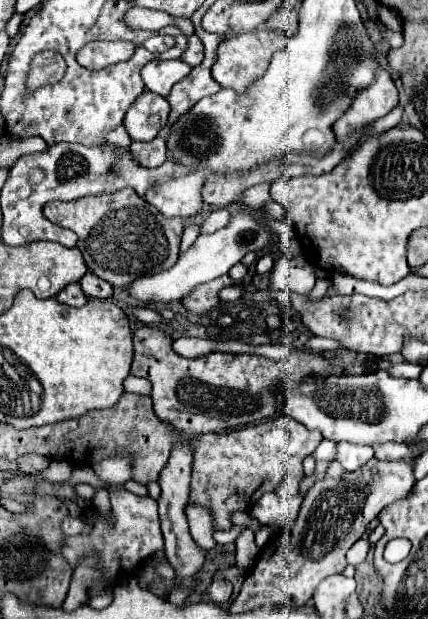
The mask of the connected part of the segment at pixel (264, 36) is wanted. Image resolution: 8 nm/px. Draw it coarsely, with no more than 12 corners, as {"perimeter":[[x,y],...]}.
{"perimeter":[[256,29],[218,47],[212,77],[244,93],[262,77],[284,33]]}

